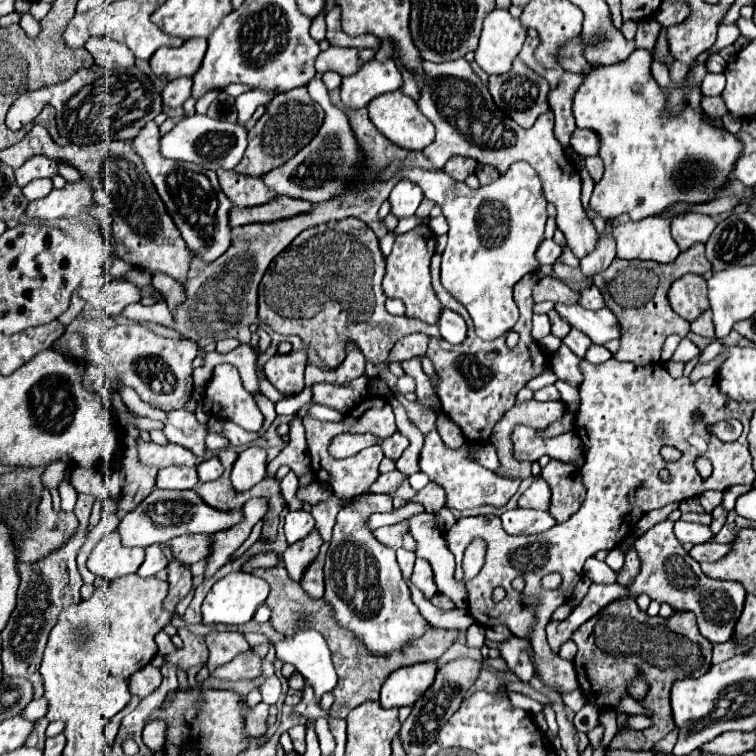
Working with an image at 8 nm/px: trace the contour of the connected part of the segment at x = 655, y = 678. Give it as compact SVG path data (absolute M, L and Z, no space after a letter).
M626 596L622 600L610 602L596 616L586 620L574 634L572 640L578 646L574 658L576 674L580 688L590 704L598 710L616 710L616 704L626 696L626 684L634 674L642 674L650 684L650 692L644 698L642 706L652 708L654 726L642 732L626 730L616 734L610 748L628 748L628 750L652 750L652 746L674 730L672 708L670 708L670 688L676 680L700 678L710 668L712 644L700 636L696 618L692 614L674 612L672 618L664 620L660 616L650 618L646 612L640 612L636 600Z

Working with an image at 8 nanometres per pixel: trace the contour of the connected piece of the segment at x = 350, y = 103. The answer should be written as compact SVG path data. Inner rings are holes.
M370 60L360 70L342 80L342 102L346 108L364 108L372 98L398 90L402 86L402 74L392 60Z

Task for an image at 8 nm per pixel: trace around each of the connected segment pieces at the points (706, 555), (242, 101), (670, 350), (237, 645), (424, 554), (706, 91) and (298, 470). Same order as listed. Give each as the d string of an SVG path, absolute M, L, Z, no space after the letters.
M712 542L712 544L692 546L690 556L692 556L692 558L696 558L698 562L716 562L716 560L724 558L730 550L732 550L732 546L730 546L730 544L718 544L718 542Z
M250 90L250 92L244 92L236 98L236 108L238 108L238 124L246 124L254 110L258 106L266 106L270 100L274 98L274 94L270 92L264 92L264 90Z
M672 334L666 338L666 342L662 346L662 360L660 362L668 362L670 360L670 356L673 355L680 341L681 338L676 334Z
M210 632L204 640L206 640L208 652L210 652L208 658L212 658L210 672L216 666L222 666L222 664L230 662L236 654L250 648L240 632Z
M416 514L408 524L412 538L418 542L416 556L432 564L438 592L446 594L454 602L454 608L467 609L466 588L454 580L454 556L446 548L442 534L438 534L436 524L432 524L432 514Z
M706 74L702 82L702 96L720 96L724 90L724 74Z
M294 414L290 420L290 442L288 446L268 464L268 476L274 478L276 470L280 466L287 465L298 477L310 471L310 457L307 450L306 438L304 438L304 426L302 416Z

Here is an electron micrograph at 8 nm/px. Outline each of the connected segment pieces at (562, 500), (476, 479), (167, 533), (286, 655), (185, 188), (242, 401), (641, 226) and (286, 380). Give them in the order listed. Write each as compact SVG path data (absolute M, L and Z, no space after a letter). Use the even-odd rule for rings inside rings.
M580 454L570 464L550 460L542 468L542 478L548 482L548 486L552 490L550 514L558 522L566 522L574 512L578 512L580 504L586 498L586 488L584 488L584 482L582 482L582 474L580 474L578 468L572 468L572 464L580 468L584 464L584 456Z
M430 430L424 436L424 448L420 452L418 466L420 466L420 470L424 474L428 474L430 482L434 482L434 484L444 488L444 492L446 492L446 508L464 510L464 508L476 508L476 506L482 506L482 504L490 504L490 506L496 506L496 508L504 506L516 494L520 480L502 478L496 472L486 470L484 466L472 462L468 458L468 450L470 448L472 446L468 446L468 444L464 444L458 450L446 448L442 438L438 436L438 432Z
M152 490L152 494L140 502L132 512L128 512L120 526L120 538L124 546L150 546L150 544L168 544L172 538L182 534L214 534L218 530L228 530L232 524L242 520L242 512L220 512L204 504L194 490Z
M300 630L292 636L278 640L274 648L276 658L294 664L296 670L312 684L316 700L320 700L324 692L336 686L338 678L330 658L330 650L318 630Z
M148 122L136 140L132 140L136 152L142 156L144 166L148 170L148 176L152 178L158 196L164 200L164 206L168 214L172 216L176 228L180 230L184 242L188 244L188 250L194 254L194 258L200 258L204 264L214 262L222 252L226 252L232 244L230 238L230 224L228 216L232 210L232 202L226 198L226 194L220 190L216 172L204 170L202 166L188 164L188 162L176 162L168 160L160 154L160 132L156 122ZM190 214L198 214L198 222L190 224L186 218Z
M220 364L214 368L214 374L206 386L206 396L212 400L212 414L230 420L248 432L258 432L262 428L264 416L250 392L242 386L240 374L230 364Z
M654 216L636 222L614 220L614 236L618 244L618 258L668 264L680 254L678 244L670 236L670 218Z
M306 350L276 354L264 364L264 374L270 384L282 394L298 394L304 390L304 366L306 366Z

